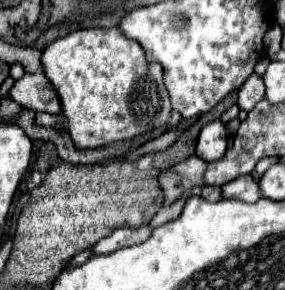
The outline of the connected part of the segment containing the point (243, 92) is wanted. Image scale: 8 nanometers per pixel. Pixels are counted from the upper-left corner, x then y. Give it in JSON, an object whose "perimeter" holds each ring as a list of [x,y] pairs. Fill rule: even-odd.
{"perimeter":[[[252,73],[238,89],[238,107],[250,111],[260,99],[264,99],[264,83],[256,73]]]}

